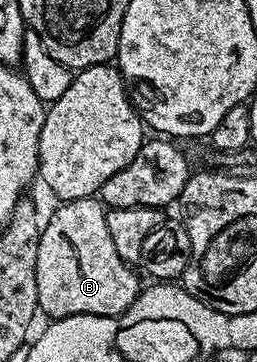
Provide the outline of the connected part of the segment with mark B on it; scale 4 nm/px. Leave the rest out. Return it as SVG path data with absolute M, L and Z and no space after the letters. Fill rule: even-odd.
M99 198L69 199L59 204L60 208L43 224L38 241L38 265L36 284L38 285L37 308L48 314L49 320L65 319L75 315L121 315L140 296L142 282L133 268L114 249L110 229L106 229L108 211Z

